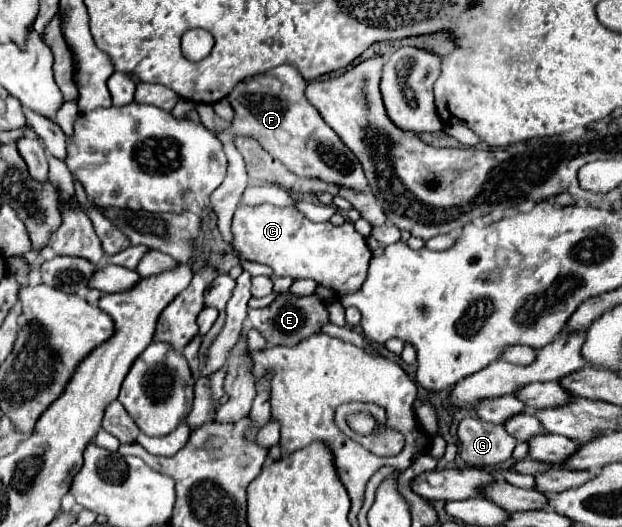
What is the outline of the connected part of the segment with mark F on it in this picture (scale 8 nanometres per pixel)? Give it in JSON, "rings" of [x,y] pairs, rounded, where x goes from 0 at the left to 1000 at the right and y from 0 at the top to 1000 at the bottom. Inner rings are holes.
{"rings":[[[450,123],[450,127],[434,131],[431,139],[389,154],[367,180],[367,192],[373,195],[379,211],[373,237],[357,250],[342,250],[357,268],[367,319],[363,340],[344,362],[344,370],[338,374],[338,385],[341,385],[344,404],[350,408],[350,435],[357,442],[357,454],[370,469],[373,469],[373,435],[370,435],[373,408],[399,351],[392,302],[376,275],[376,264],[386,256],[405,260],[415,271],[421,271],[421,279],[437,298],[453,306],[479,336],[502,336],[502,340],[514,340],[543,355],[569,359],[569,362],[582,362],[592,351],[592,340],[582,324],[579,306],[572,306],[569,290],[547,268],[547,260],[521,233],[514,214],[508,214],[508,207],[495,195],[495,188],[489,184],[489,169],[492,169],[489,146],[469,123]]]}

